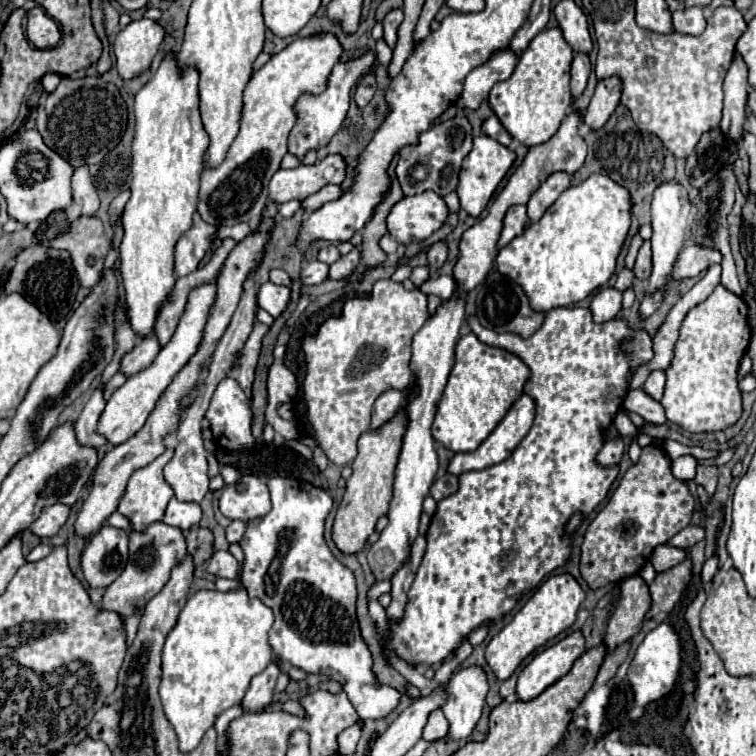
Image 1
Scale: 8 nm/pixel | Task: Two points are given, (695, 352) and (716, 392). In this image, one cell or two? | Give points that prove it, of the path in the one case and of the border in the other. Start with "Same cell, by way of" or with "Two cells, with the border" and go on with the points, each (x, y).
Same cell, by way of (706, 359)

